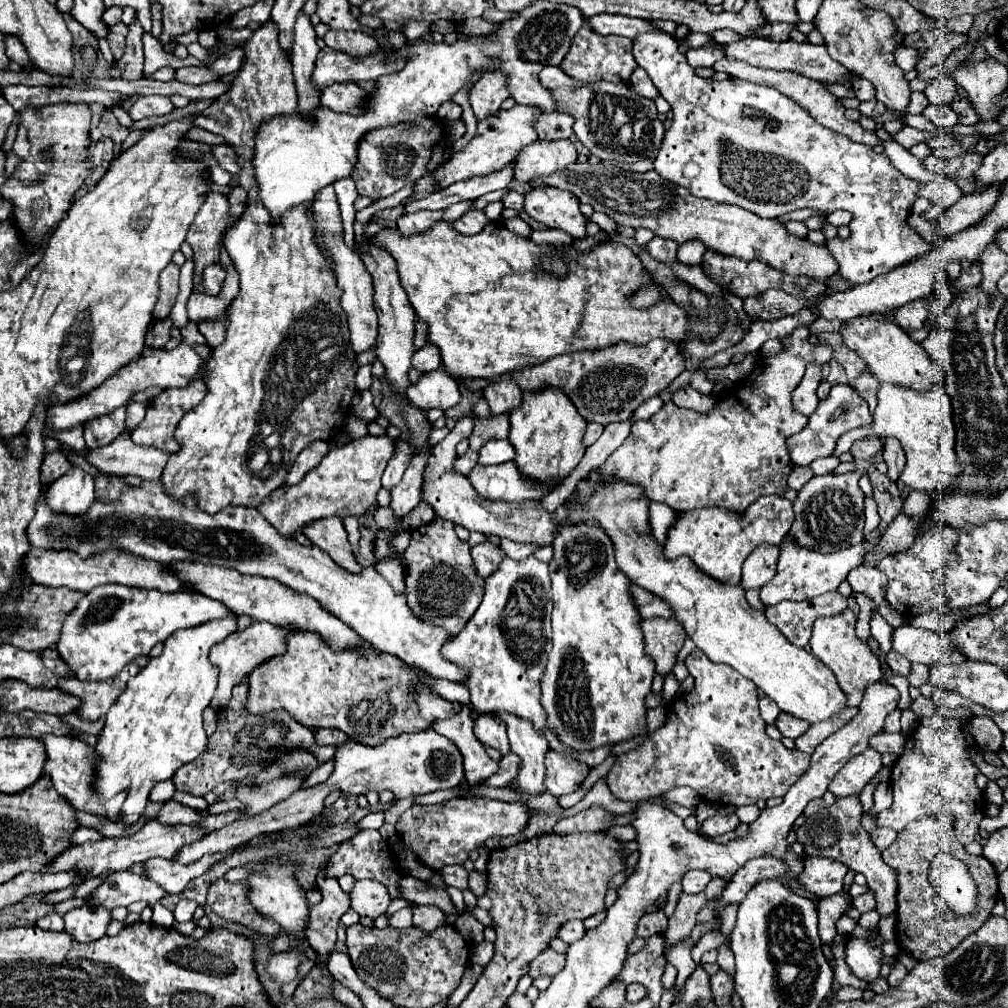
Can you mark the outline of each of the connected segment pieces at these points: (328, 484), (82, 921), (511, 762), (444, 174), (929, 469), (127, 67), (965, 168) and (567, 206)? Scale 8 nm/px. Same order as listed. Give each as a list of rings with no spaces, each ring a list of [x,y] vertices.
[[[387,435],[381,437],[363,437],[347,443],[345,447],[331,447],[327,457],[321,459],[321,463],[311,469],[299,485],[293,487],[279,487],[277,491],[269,493],[265,501],[257,507],[257,511],[283,535],[293,537],[295,531],[301,531],[301,527],[309,521],[321,519],[321,517],[359,517],[363,515],[373,503],[375,495],[381,489],[381,475],[389,463],[389,459],[397,451],[397,439],[391,439]]]
[[[77,907],[63,915],[65,931],[79,943],[91,943],[105,935],[111,911],[105,907]]]
[[[515,753],[505,755],[505,757],[499,761],[499,771],[497,771],[497,775],[493,775],[491,779],[487,779],[485,785],[491,785],[491,787],[507,787],[507,785],[517,777],[519,767],[521,767],[521,757],[517,757]]]
[[[515,105],[509,111],[501,111],[497,117],[487,117],[487,119],[479,121],[477,133],[465,145],[465,149],[455,151],[447,161],[443,161],[433,171],[433,177],[437,181],[435,191],[443,191],[445,187],[449,187],[457,181],[501,171],[501,167],[505,167],[509,161],[513,161],[513,157],[517,155],[517,151],[521,151],[521,147],[525,147],[537,139],[537,133],[533,131],[533,119],[537,119],[537,115],[541,115],[541,111],[533,111],[533,107]]]
[[[881,383],[877,393],[877,409],[873,413],[873,423],[869,427],[859,427],[841,435],[837,441],[835,457],[849,451],[851,445],[863,437],[897,437],[905,449],[905,467],[899,475],[899,483],[917,491],[949,491],[953,481],[963,473],[963,467],[955,455],[955,429],[951,419],[951,399],[945,395],[943,385],[933,387],[925,395],[909,391],[905,387],[889,387]]]
[[[139,21],[129,25],[129,35],[127,35],[127,47],[123,57],[117,61],[121,67],[123,75],[127,79],[141,79],[143,77],[143,27]]]
[[[965,153],[965,155],[959,155],[959,157],[945,161],[945,173],[955,179],[955,183],[959,185],[959,189],[963,193],[969,193],[969,195],[979,193],[981,189],[975,187],[973,173],[981,165],[981,161],[983,161],[983,157],[979,153]]]
[[[531,189],[525,193],[523,209],[535,221],[547,227],[557,227],[567,231],[575,239],[585,237],[587,219],[579,211],[579,199],[563,189]]]

